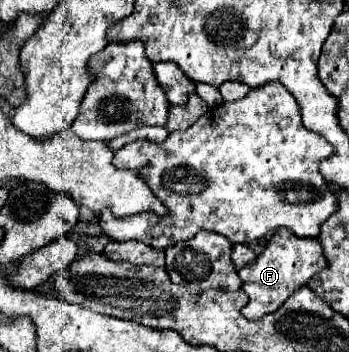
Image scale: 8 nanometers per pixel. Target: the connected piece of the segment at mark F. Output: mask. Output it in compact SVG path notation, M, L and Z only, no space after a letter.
M281 228L265 248L261 256L257 256L251 264L243 266L239 270L239 276L243 280L241 290L249 296L247 306L243 306L241 314L245 318L261 318L263 314L275 312L283 302L295 294L295 290L301 288L301 284L307 284L311 276L321 272L325 268L323 248L317 240L307 238L295 238L293 232L287 232Z

